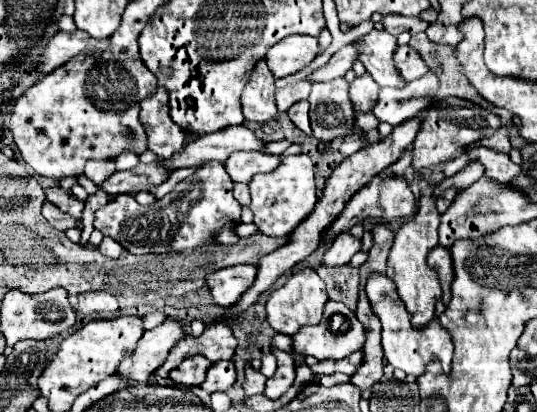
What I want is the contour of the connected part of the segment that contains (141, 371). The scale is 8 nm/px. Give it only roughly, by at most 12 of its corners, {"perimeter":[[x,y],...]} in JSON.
{"perimeter":[[177,320],[145,332],[117,368],[125,386],[147,384],[187,330]]}

